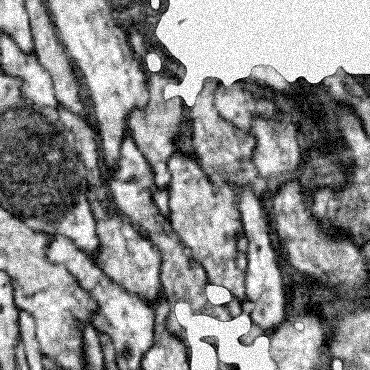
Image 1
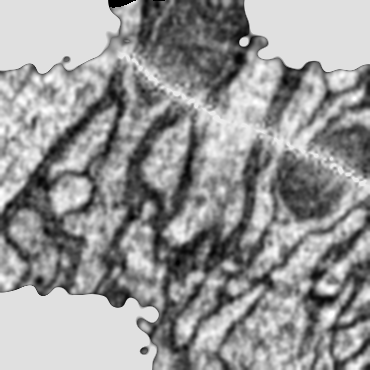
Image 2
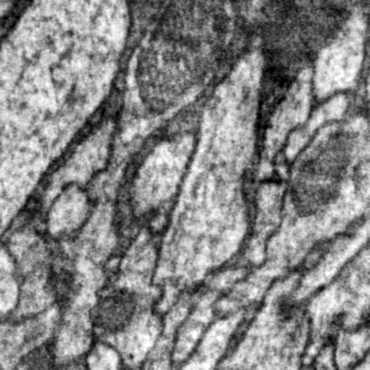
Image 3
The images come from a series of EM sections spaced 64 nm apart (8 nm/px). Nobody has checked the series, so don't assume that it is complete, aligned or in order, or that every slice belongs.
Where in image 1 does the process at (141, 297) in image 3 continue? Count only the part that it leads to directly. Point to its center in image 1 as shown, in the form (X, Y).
(208, 222)

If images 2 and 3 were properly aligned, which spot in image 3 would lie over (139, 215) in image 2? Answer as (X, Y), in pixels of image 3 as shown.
(146, 219)

